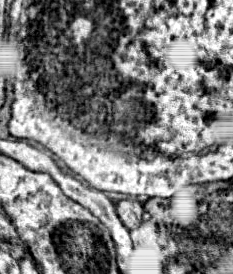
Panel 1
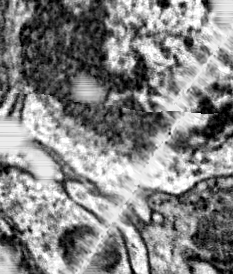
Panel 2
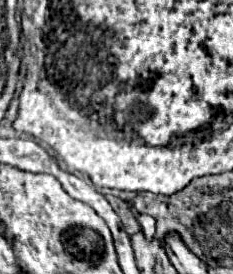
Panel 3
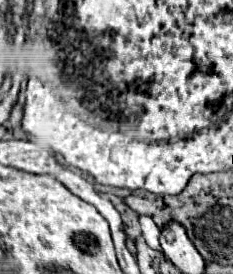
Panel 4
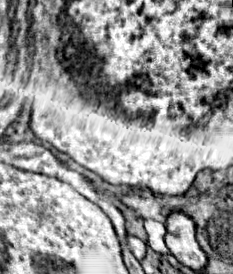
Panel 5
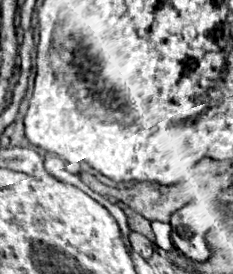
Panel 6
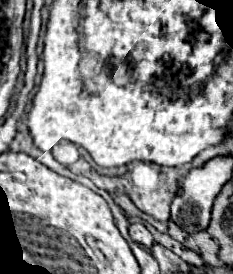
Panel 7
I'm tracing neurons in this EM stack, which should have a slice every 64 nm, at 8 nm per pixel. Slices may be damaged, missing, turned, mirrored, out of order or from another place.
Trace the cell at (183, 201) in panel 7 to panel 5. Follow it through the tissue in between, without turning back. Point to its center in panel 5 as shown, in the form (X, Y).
(181, 243)

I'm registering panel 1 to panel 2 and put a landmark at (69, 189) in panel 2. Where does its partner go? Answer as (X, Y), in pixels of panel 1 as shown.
(63, 184)

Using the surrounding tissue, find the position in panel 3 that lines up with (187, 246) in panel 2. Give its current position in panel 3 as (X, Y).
(176, 248)

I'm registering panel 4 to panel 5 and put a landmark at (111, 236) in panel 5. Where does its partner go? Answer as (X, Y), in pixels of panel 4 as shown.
(107, 234)

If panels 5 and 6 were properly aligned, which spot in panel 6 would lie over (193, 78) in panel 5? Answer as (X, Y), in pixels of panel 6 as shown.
(188, 79)

